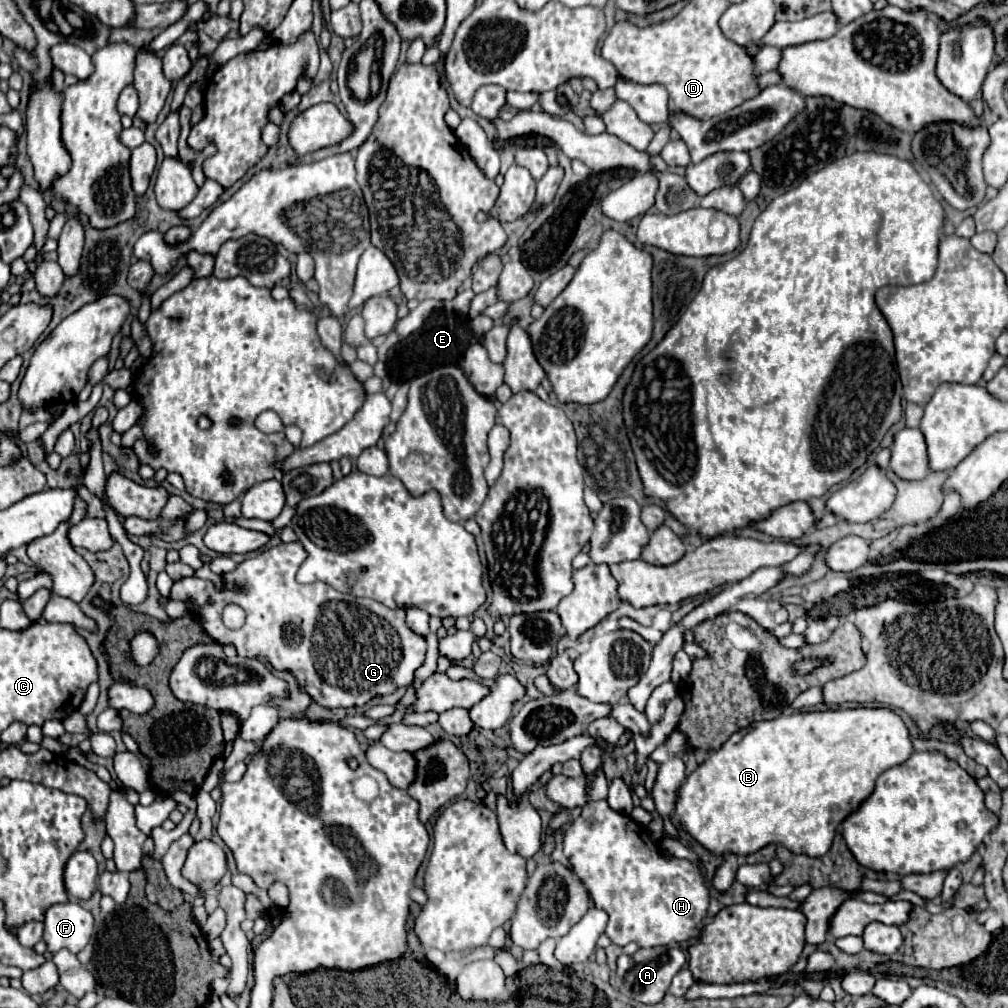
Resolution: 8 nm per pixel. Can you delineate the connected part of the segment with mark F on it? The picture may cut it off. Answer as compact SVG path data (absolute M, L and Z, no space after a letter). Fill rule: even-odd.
M67 901L47 909L43 941L51 953L59 949L71 949L79 953L91 939L93 915L77 901Z

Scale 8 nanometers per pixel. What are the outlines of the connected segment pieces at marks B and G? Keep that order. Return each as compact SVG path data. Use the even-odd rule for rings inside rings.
M837 709L837 711L817 711L817 713L793 713L791 717L777 717L771 721L757 721L745 729L741 729L739 733L735 733L733 737L729 737L719 749L711 751L709 757L691 773L687 775L687 779L681 783L679 791L677 791L677 801L675 801L675 813L681 821L681 827L697 841L701 843L707 851L721 855L721 853L735 853L735 855L751 855L759 849L763 849L769 843L775 845L785 845L789 851L793 853L805 853L809 857L821 857L823 853L829 851L833 835L837 825L849 815L853 813L873 791L875 787L875 779L879 777L879 773L887 771L889 767L901 765L913 751L909 733L905 723L901 721L899 715L895 715L889 709Z
M299 541L295 543L279 543L277 547L271 547L263 553L259 553L253 559L243 561L237 565L235 571L225 573L225 581L233 581L239 589L235 591L217 591L211 581L199 579L199 577L187 577L173 585L171 599L195 599L203 629L207 635L211 635L221 645L235 645L237 655L241 657L267 657L269 663L275 669L287 669L291 671L301 689L311 695L313 701L327 709L351 709L351 707L363 707L369 699L375 695L393 693L395 687L411 685L415 671L425 663L427 643L421 635L413 633L405 623L405 609L389 609L383 603L375 599L359 599L351 597L347 593L339 593L327 583L311 583L301 585L295 581L295 573L299 565L305 561L307 553ZM235 603L245 613L245 625L241 629L229 629L221 621L221 611L225 605Z

